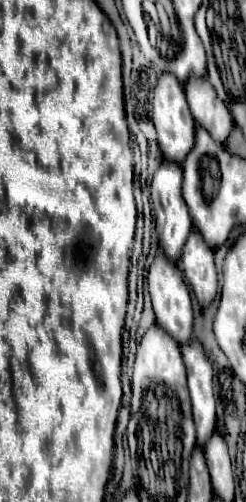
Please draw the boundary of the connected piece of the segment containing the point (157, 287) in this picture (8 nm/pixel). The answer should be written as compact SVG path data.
M163 251L157 253L153 265L149 267L149 275L147 275L147 287L151 293L151 301L153 301L153 311L157 317L157 323L165 329L165 333L169 333L179 345L185 345L191 341L193 337L193 309L191 309L191 297L189 297L189 289L181 277L181 271L177 269L175 263L167 261L167 257L163 257Z

